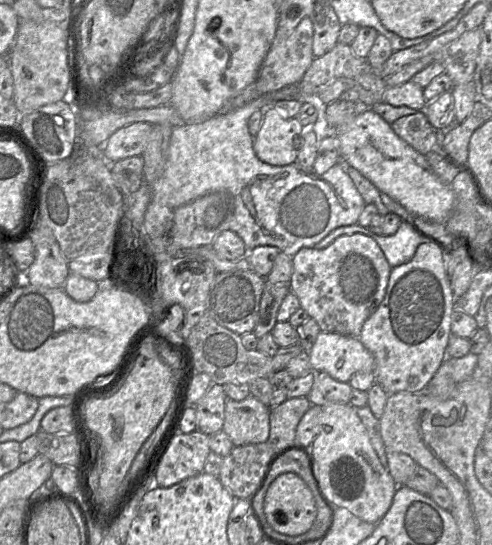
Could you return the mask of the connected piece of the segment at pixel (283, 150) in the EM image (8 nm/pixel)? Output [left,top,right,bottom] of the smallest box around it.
[253,106,303,166]

